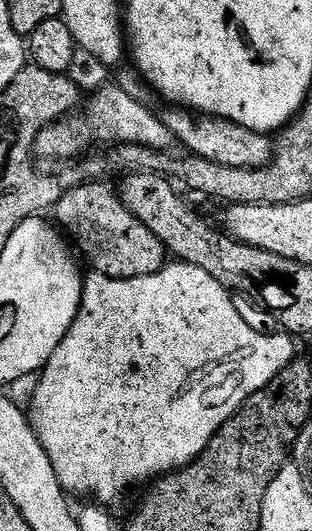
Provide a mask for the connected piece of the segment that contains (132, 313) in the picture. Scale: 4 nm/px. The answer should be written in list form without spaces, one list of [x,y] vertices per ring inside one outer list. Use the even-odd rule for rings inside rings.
[[[181,260],[167,261],[159,270],[151,274],[141,274],[140,276],[132,276],[131,278],[110,278],[107,274],[99,274],[97,272],[90,272],[83,277],[82,280],[82,298],[79,300],[78,311],[75,318],[71,322],[71,326],[64,332],[63,338],[56,348],[52,349],[52,354],[48,356],[46,363],[38,370],[36,379],[38,383],[34,386],[34,395],[30,398],[29,409],[32,411],[32,425],[38,434],[42,447],[48,452],[49,462],[53,466],[53,471],[57,476],[58,482],[61,484],[63,491],[72,494],[72,491],[84,492],[90,494],[104,502],[110,502],[120,497],[128,488],[138,484],[141,480],[147,481],[157,477],[159,474],[167,474],[173,470],[177,470],[179,466],[188,463],[203,450],[204,444],[215,434],[216,428],[220,426],[243,403],[243,400],[256,392],[260,388],[264,388],[264,384],[268,384],[268,380],[272,380],[272,376],[276,376],[276,372],[280,372],[280,368],[284,368],[290,363],[291,358],[295,357],[296,350],[294,350],[295,339],[289,333],[277,332],[278,334],[261,334],[258,330],[253,330],[248,323],[242,318],[234,318],[234,310],[230,306],[226,306],[226,297],[228,291],[226,287],[221,286],[216,280],[212,280],[212,276],[208,276],[208,272],[204,272],[204,268],[194,266],[190,262]]]

